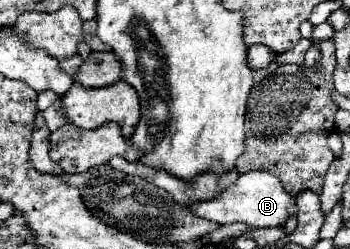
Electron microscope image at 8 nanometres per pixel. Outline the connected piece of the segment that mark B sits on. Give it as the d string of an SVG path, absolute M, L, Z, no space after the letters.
M248 171L238 177L238 183L234 183L230 189L224 189L218 197L214 197L214 201L196 201L192 213L196 213L202 219L216 221L220 225L240 221L256 229L280 227L286 223L290 215L296 215L296 201L284 191L282 181L276 175L268 171Z

